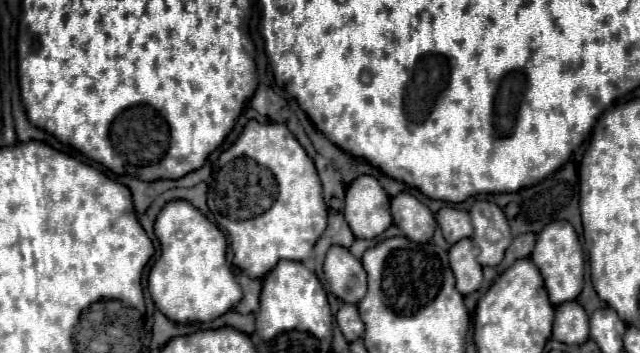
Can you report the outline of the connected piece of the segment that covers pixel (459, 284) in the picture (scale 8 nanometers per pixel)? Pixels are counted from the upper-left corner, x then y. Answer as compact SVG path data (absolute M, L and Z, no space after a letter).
M462 239L450 247L448 255L456 277L456 289L462 295L476 291L482 283L482 265L476 261L478 247L470 239Z

